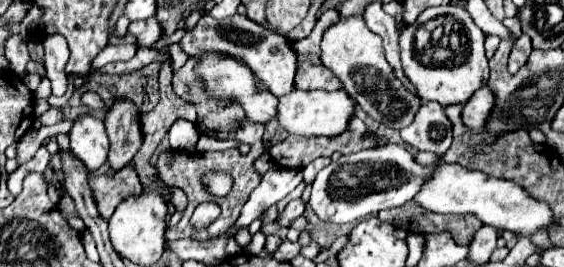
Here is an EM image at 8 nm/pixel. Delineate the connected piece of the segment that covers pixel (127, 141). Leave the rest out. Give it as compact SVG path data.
M129 99L115 101L105 117L105 127L111 141L109 165L113 171L119 171L133 161L143 143L143 133L139 131L139 111L135 103L129 103Z

